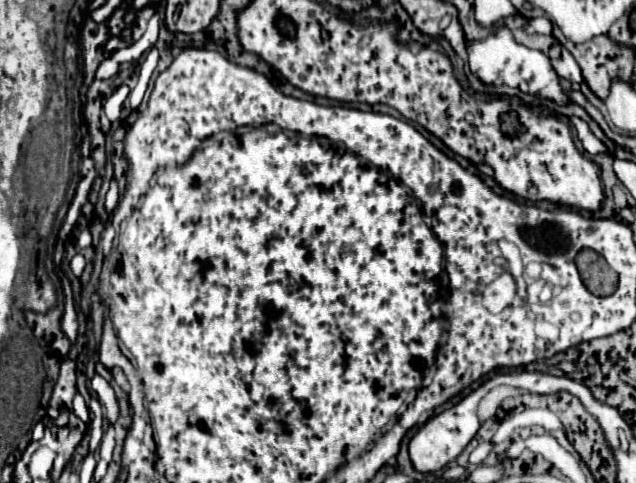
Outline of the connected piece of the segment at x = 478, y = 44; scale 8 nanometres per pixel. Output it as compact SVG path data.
M500 25L494 35L480 39L480 41L468 41L466 45L468 45L468 57L470 57L468 63L470 63L472 73L488 85L518 87L524 93L540 95L540 97L552 99L556 103L570 101L564 89L568 89L568 87L580 89L580 85L574 85L574 83L558 77L558 73L552 69L552 65L550 65L548 57L544 57L544 53L540 53L538 49L530 49L530 47L516 43L512 31L506 25Z

